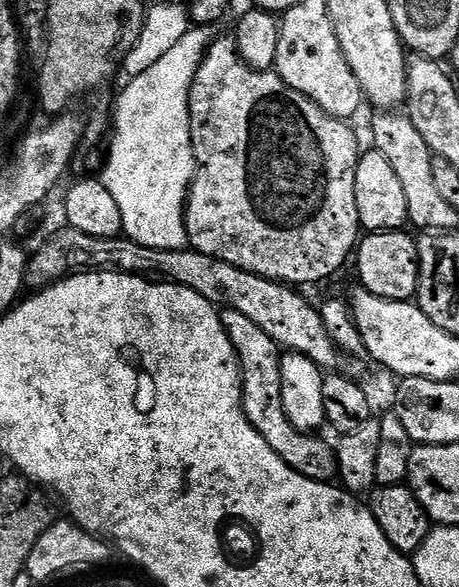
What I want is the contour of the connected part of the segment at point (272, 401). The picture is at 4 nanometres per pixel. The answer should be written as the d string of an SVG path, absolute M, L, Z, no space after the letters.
M223 309L219 318L233 343L233 351L239 357L239 367L243 370L243 410L257 435L261 435L261 439L265 439L265 443L269 443L269 447L273 447L273 451L277 451L277 455L281 455L281 459L293 467L293 471L314 481L334 482L339 471L334 448L330 444L327 446L319 435L297 431L297 427L293 427L285 415L285 407L281 403L279 345L269 339L269 335L265 335L265 331L261 331L253 319L241 315L241 311Z

